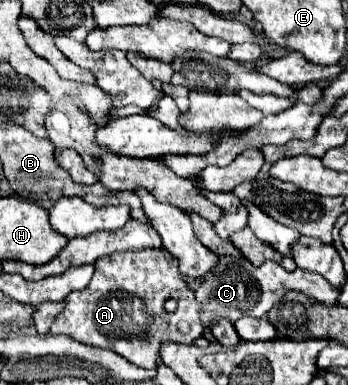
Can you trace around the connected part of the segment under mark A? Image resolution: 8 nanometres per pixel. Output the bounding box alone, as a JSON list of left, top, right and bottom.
[51,249,203,369]

